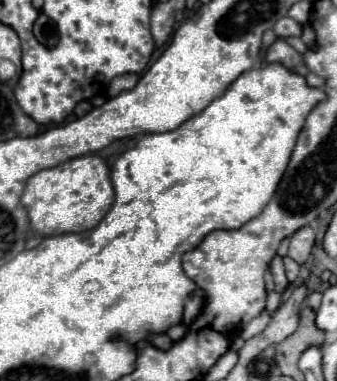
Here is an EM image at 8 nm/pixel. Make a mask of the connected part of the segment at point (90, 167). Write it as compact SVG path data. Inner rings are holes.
M97 155L75 157L53 169L35 173L21 197L29 215L29 227L35 235L53 237L63 233L85 233L99 225L113 205L113 185L109 167Z

